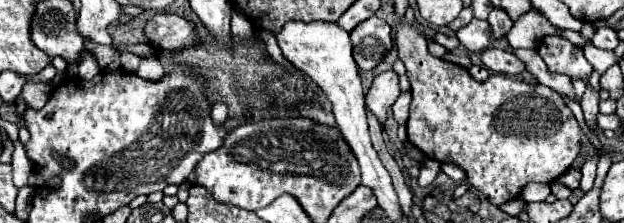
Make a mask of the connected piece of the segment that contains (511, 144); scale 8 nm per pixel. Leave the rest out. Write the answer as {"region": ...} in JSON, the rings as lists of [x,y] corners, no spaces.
{"region":[[[404,22],[398,26],[398,56],[406,64],[412,84],[412,104],[406,128],[408,140],[416,148],[420,148],[428,158],[460,166],[466,172],[466,182],[496,206],[518,198],[524,184],[554,182],[572,166],[580,150],[580,126],[558,92],[542,84],[526,84],[502,74],[492,74],[488,80],[476,82],[466,68],[434,58],[424,48],[424,42],[426,38],[418,28]]]}

